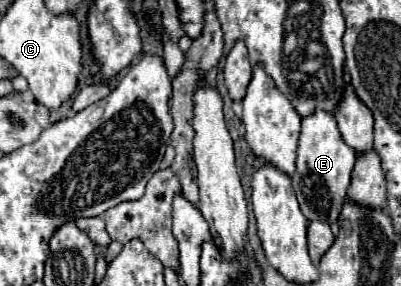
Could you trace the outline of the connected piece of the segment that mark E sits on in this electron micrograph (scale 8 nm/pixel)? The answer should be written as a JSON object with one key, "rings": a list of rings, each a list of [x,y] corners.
{"rings":[[[317,109],[315,115],[301,119],[297,173],[293,175],[293,189],[301,205],[301,213],[309,221],[313,219],[325,223],[337,221],[347,195],[353,165],[355,165],[355,151],[343,143],[341,133],[337,129],[337,121],[331,113]]]}

